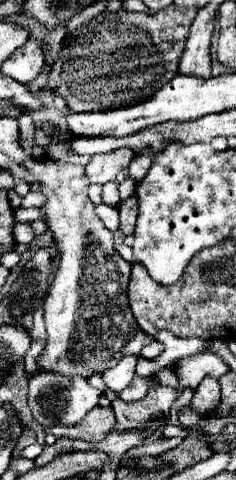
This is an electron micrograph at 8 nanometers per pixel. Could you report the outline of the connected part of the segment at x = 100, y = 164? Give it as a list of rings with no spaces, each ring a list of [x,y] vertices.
[[[121,148],[105,154],[95,154],[85,166],[85,174],[93,184],[105,184],[115,180],[115,176],[129,166],[135,153],[129,148]]]

